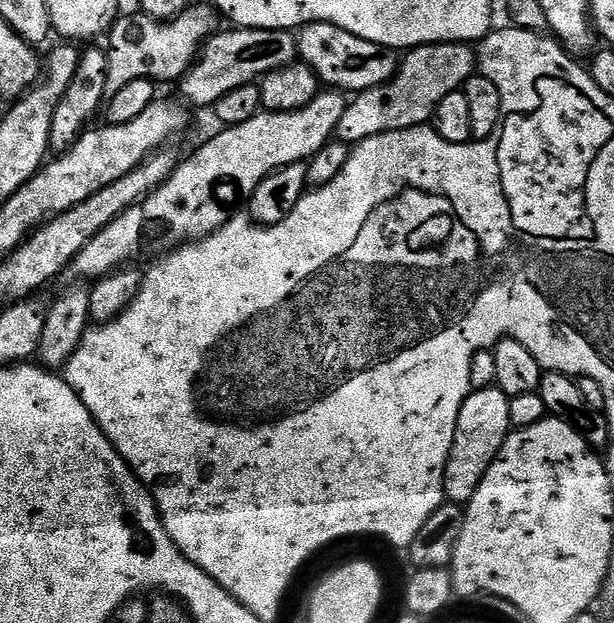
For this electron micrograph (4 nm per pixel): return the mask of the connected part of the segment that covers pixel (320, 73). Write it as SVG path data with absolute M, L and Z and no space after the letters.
M326 22L306 24L299 29L298 56L316 72L321 85L345 94L359 94L374 86L382 86L398 71L398 56L393 49L366 42L366 38L358 38Z

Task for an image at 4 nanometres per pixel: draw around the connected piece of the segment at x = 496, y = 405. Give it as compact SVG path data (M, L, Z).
M495 386L469 392L458 414L454 446L450 450L444 471L445 501L467 506L474 498L486 470L490 470L490 466L496 461L496 455L502 450L512 428L509 399L506 393Z

